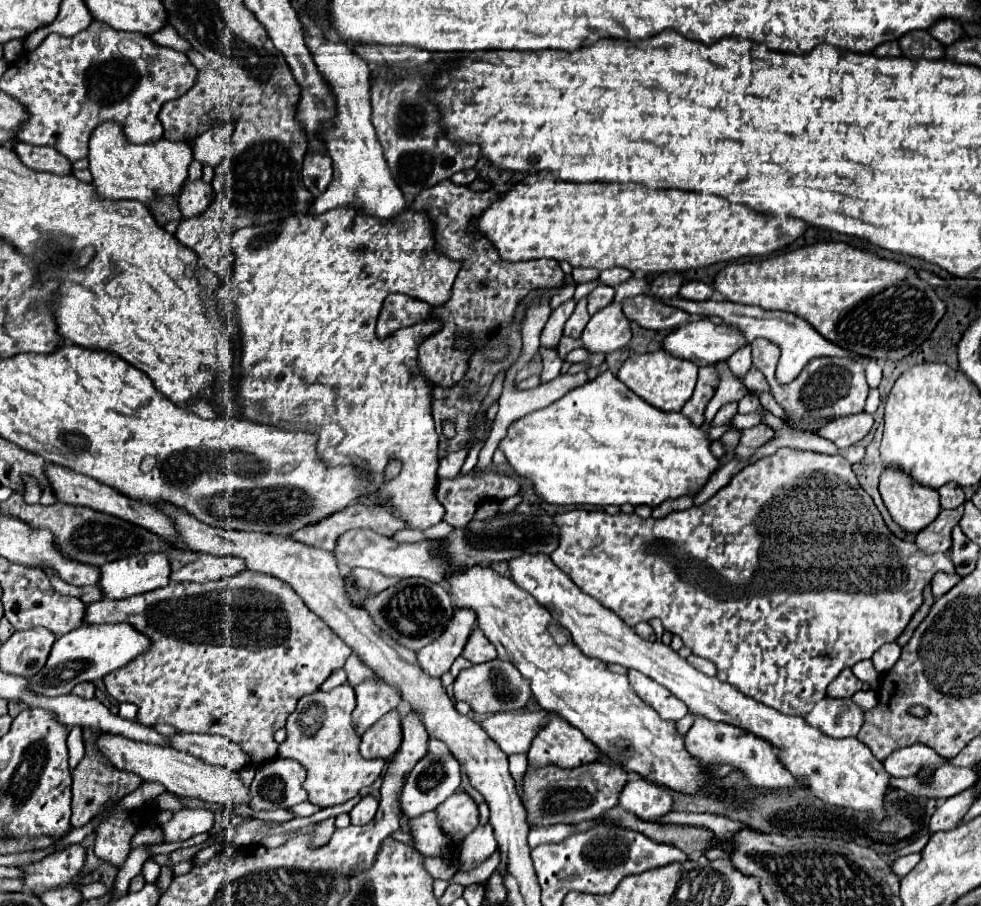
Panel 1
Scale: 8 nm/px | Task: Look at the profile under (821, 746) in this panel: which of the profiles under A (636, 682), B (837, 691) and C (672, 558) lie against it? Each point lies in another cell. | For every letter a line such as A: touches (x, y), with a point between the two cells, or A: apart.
A: touches (662, 686)
B: apart
C: touches (589, 594)

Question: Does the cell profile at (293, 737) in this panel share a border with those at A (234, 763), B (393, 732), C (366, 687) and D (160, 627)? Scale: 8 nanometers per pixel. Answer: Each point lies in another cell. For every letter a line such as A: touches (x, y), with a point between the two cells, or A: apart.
A: apart
B: touches (366, 757)
C: touches (352, 712)
D: touches (296, 705)

